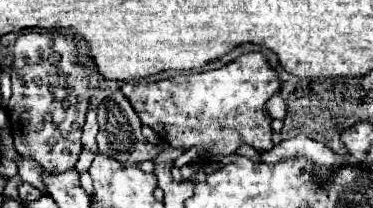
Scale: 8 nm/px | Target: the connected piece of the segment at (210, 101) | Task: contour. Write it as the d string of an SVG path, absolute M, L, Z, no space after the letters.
M243 53L235 61L203 73L191 73L191 75L177 75L171 79L155 81L155 83L125 83L121 87L123 95L131 101L133 109L139 113L143 125L149 125L165 143L173 147L197 147L199 155L203 159L217 159L221 155L235 153L241 145L251 145L259 153L273 149L273 129L271 129L271 117L265 111L265 101L279 91L279 77L269 67L265 57L261 53Z

